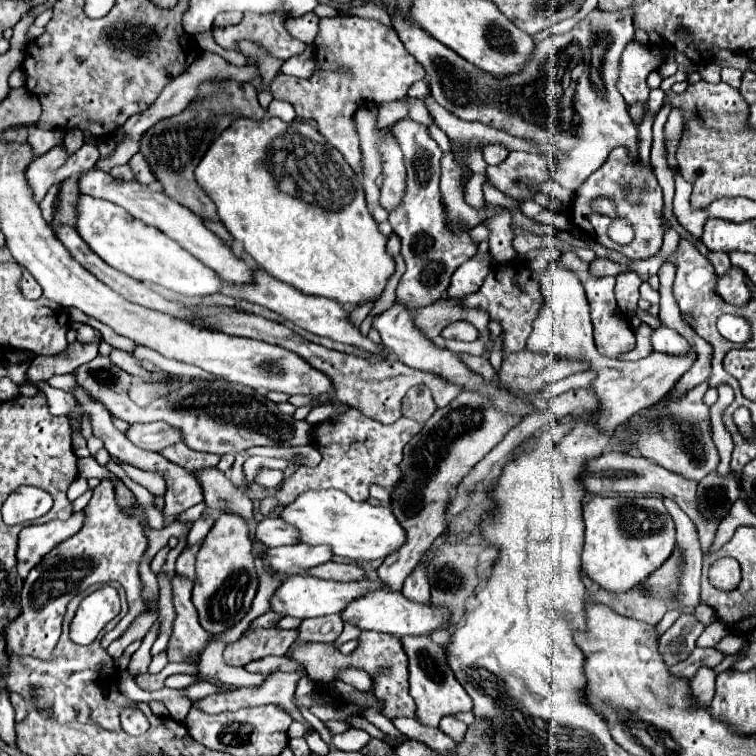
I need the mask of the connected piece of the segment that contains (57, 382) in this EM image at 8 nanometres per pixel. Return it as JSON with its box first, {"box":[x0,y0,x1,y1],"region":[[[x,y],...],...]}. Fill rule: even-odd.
{"box":[48,375,76,391],"region":[[[56,375],[56,377],[50,377],[48,383],[56,389],[62,389],[62,391],[72,391],[72,387],[76,385],[72,375]]]}

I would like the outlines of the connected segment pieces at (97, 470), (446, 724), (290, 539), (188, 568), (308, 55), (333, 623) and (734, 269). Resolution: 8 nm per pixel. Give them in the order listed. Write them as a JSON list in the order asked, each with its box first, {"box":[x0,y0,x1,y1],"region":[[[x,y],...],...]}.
[{"box":[77,457,114,479],"region":[[[78,457],[77,460],[78,475],[84,479],[98,477],[98,479],[114,479],[114,473],[110,473],[106,467],[98,465],[94,457]]]},{"box":[440,715,466,741],"region":[[[448,715],[446,719],[442,719],[442,723],[440,723],[440,729],[446,733],[446,735],[450,735],[454,741],[462,741],[464,739],[464,735],[466,735],[466,723],[462,723],[462,721],[458,721],[458,719],[454,719],[452,715]]]},{"box":[256,517,300,547],"region":[[[266,517],[256,525],[256,539],[266,547],[278,547],[278,545],[294,545],[300,543],[298,531],[294,531],[294,525],[284,523],[280,517]]]},{"box":[176,543,200,579],"region":[[[200,543],[190,545],[182,551],[182,555],[176,561],[176,573],[178,575],[186,575],[190,579],[194,579],[194,563],[196,563],[196,553],[200,549]]]},{"box":[282,45,318,79],"region":[[[310,45],[310,47],[306,47],[306,51],[302,55],[286,59],[282,65],[282,73],[298,77],[298,79],[308,79],[314,75],[316,67],[318,67],[316,53],[312,53],[312,45]]]},{"box":[298,615,342,643],"region":[[[338,615],[304,619],[298,633],[300,633],[298,641],[324,641],[324,643],[330,643],[330,641],[338,639],[338,635],[342,633],[342,619]]]},{"box":[716,265,750,305],"region":[[[732,265],[726,275],[718,277],[716,293],[730,305],[744,305],[750,299],[750,289],[746,285],[746,273],[742,267]]]}]

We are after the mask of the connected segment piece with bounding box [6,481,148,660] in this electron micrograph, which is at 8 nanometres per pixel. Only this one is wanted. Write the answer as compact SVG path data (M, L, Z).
M102 481L86 507L86 521L84 527L72 535L70 539L62 541L56 549L50 551L48 559L44 557L24 581L20 603L20 615L6 627L6 651L12 655L28 655L48 660L52 657L52 649L58 643L60 625L66 615L66 607L70 599L88 589L94 583L108 583L118 581L126 589L130 611L128 615L102 637L102 647L106 649L114 639L118 639L130 623L144 611L142 599L142 581L138 573L140 559L148 547L148 539L144 535L144 517L142 515L124 515L116 503L116 491L110 481Z

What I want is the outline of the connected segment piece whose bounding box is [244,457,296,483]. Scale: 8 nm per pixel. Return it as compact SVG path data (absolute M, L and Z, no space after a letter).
M248 457L244 463L244 473L248 477L248 483L254 481L254 477L258 475L260 469L288 469L288 467L296 467L292 461L284 461L284 459L268 459L268 457Z

